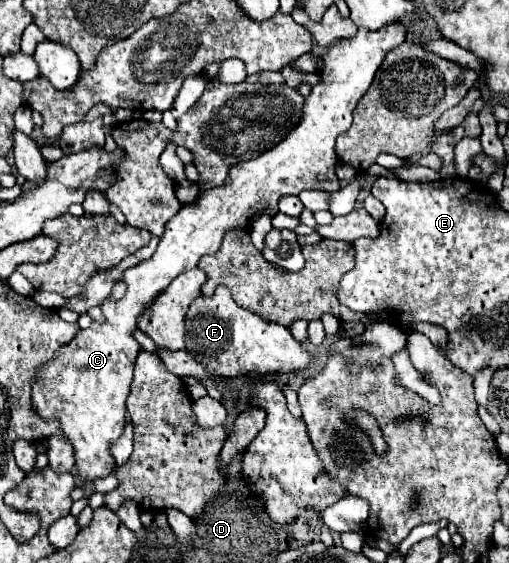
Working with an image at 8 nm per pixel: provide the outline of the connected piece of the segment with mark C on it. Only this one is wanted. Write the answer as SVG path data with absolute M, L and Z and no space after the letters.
M390 23L388 27L382 27L378 31L370 29L358 29L354 37L338 39L334 45L328 47L328 51L322 55L324 69L322 69L322 83L312 87L310 97L302 105L302 119L300 123L288 133L284 141L280 141L274 149L262 153L256 159L240 161L230 167L226 181L220 187L206 189L198 195L194 203L182 205L182 209L166 223L164 237L160 239L160 245L152 259L142 261L138 267L132 267L124 273L124 281L128 285L128 293L122 301L106 299L100 309L106 317L106 323L92 323L88 329L78 331L78 335L64 347L60 347L54 357L42 365L32 381L32 409L36 415L40 415L44 421L56 419L60 423L62 437L72 445L76 467L82 481L92 483L98 477L110 475L114 469L114 457L110 453L110 445L122 435L126 425L126 397L130 393L134 363L140 351L140 345L134 341L132 331L136 329L136 317L154 301L154 297L166 289L166 285L186 269L192 269L198 265L202 255L210 255L218 251L224 235L232 229L246 229L254 219L260 215L274 217L278 213L278 201L284 195L298 195L304 189L326 189L326 191L338 191L340 179L334 173L334 167L338 163L338 155L334 151L336 137L346 133L352 125L352 111L360 97L368 91L374 73L378 71L382 59L392 47L398 47L402 41L406 41L406 25L402 23Z

